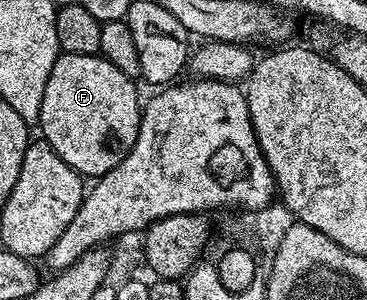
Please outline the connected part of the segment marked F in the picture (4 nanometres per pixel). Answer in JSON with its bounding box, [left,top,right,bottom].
[38,53,142,177]

